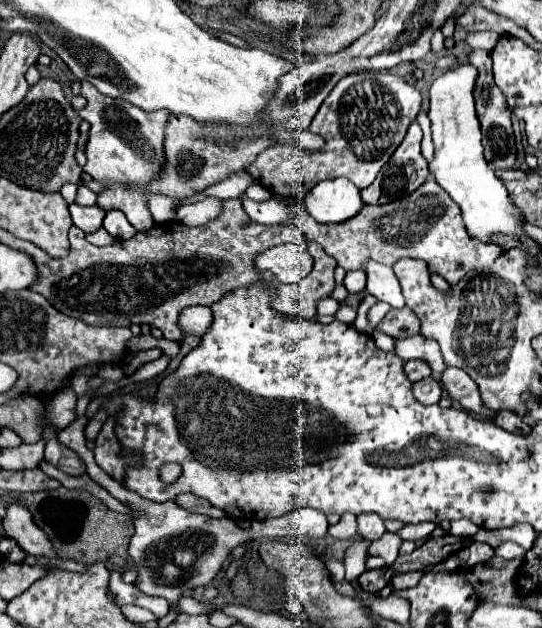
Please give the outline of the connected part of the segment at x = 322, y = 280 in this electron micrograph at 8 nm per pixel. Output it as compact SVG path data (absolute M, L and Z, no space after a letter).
M311 242L311 256L315 264L305 280L301 280L299 284L273 284L275 290L279 290L279 296L273 302L279 312L313 320L317 318L317 302L331 296L335 288L333 272L337 268L337 260L329 256L321 246L315 246L315 242Z

